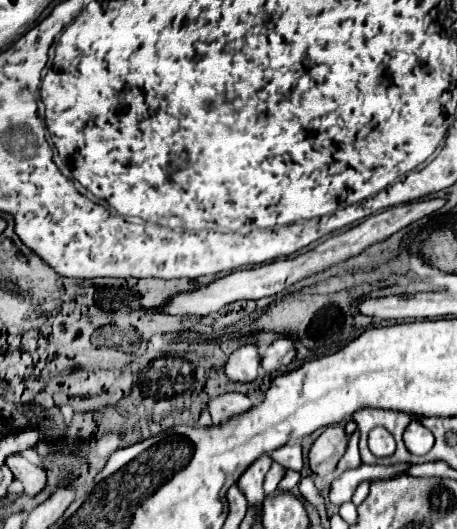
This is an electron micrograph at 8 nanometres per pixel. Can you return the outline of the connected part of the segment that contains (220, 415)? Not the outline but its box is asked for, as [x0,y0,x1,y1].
[206,392,252,424]

